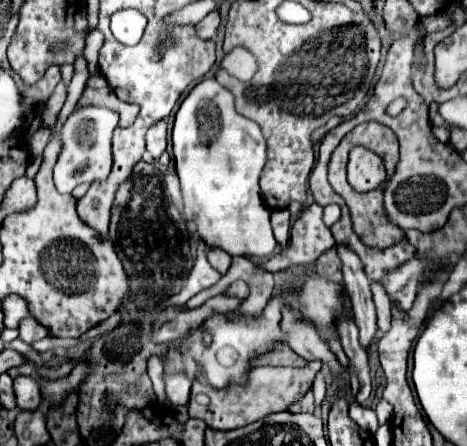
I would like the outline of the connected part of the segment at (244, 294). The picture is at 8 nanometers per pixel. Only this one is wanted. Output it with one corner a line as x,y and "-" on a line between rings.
235,281
233,285
227,287
225,295
227,297
237,297
239,301
245,301
249,297
249,285
245,281

